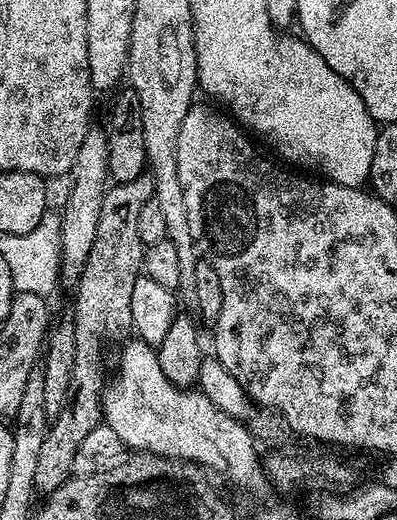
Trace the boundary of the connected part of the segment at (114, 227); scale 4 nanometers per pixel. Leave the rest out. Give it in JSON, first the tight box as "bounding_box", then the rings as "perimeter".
{"bounding_box":[35,171,155,495],"perimeter":[[[144,171],[137,179],[129,179],[129,183],[121,183],[120,185],[112,184],[108,188],[106,195],[101,203],[101,219],[97,219],[97,239],[93,239],[93,251],[89,251],[89,263],[85,267],[85,271],[81,275],[77,288],[74,290],[73,296],[75,301],[75,314],[73,320],[75,323],[75,334],[77,335],[77,363],[73,363],[73,379],[69,379],[69,392],[65,395],[65,403],[61,407],[61,411],[50,422],[47,434],[45,435],[45,443],[41,446],[41,456],[37,458],[37,479],[35,480],[35,488],[40,494],[46,495],[52,493],[57,487],[61,487],[67,482],[68,477],[72,476],[71,468],[73,467],[73,455],[77,455],[77,447],[81,447],[81,442],[85,440],[85,435],[89,435],[89,431],[93,431],[93,427],[97,427],[103,421],[103,391],[105,388],[105,373],[103,377],[103,337],[123,337],[126,338],[132,332],[131,324],[133,323],[133,286],[137,283],[137,279],[143,273],[143,250],[145,246],[141,243],[141,234],[137,231],[137,222],[141,207],[145,207],[145,203],[152,201],[155,195],[155,180],[152,179],[150,172]]]}

